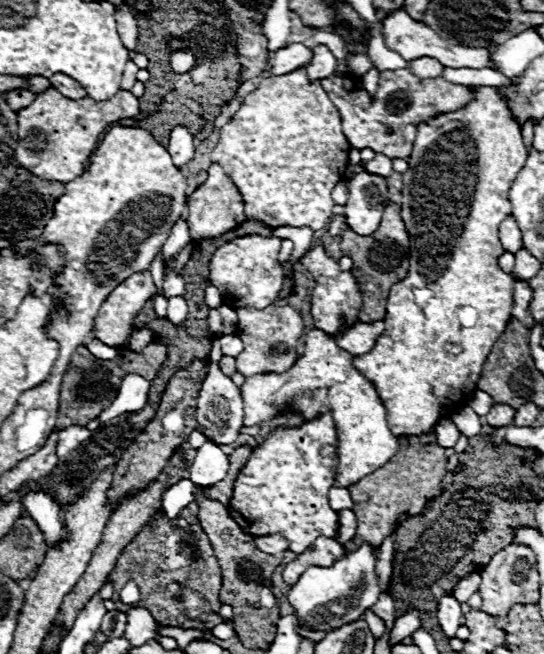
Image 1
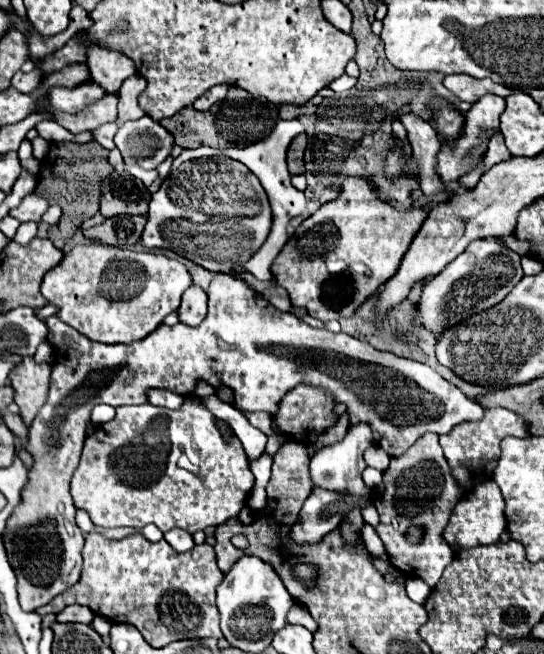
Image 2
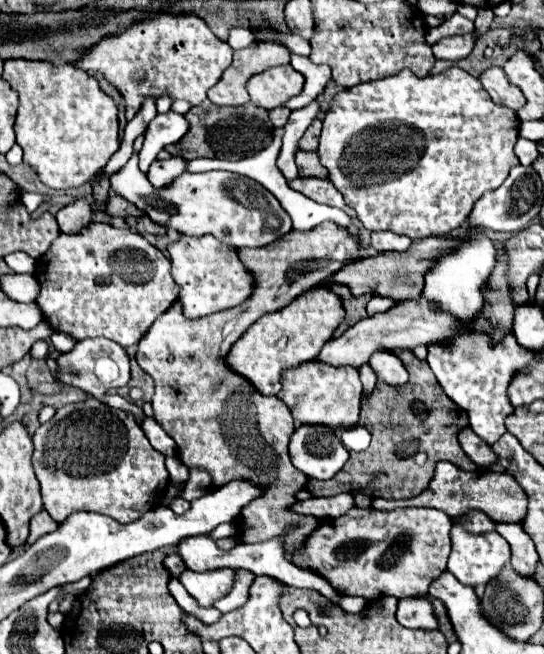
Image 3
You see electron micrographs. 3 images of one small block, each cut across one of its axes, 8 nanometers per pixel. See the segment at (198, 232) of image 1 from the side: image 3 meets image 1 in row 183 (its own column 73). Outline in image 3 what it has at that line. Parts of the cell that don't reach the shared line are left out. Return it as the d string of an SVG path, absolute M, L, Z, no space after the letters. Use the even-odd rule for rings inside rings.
M76 200L70 206L64 206L62 210L58 210L56 220L60 224L60 230L66 234L74 234L76 230L80 230L80 226L88 224L90 218L90 204L86 200Z

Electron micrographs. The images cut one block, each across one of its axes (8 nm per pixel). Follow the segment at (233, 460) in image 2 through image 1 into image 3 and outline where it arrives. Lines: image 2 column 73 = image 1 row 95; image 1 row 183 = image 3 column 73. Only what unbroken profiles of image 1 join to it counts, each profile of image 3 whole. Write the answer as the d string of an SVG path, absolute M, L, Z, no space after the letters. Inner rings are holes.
M92 396L84 402L74 402L58 408L54 418L40 424L32 440L32 464L42 486L42 502L52 520L58 524L62 524L74 512L98 512L114 518L120 524L128 524L140 518L144 512L152 510L152 506L160 506L166 494L170 474L164 464L164 454L150 446L146 434L130 412L110 408Z

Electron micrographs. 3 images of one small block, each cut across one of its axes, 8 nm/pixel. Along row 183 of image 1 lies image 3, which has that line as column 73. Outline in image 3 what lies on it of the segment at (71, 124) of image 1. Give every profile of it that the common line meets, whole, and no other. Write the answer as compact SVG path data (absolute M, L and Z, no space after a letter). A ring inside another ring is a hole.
M162 12L156 14L154 18L146 18L128 26L120 34L106 36L100 42L92 44L88 50L82 52L82 56L76 62L72 62L72 66L86 72L102 72L104 78L122 94L126 102L126 120L132 120L134 114L142 108L146 98L158 100L162 96L170 96L172 100L186 100L190 102L190 106L198 106L200 102L206 100L206 92L220 80L222 70L230 62L232 62L232 48L220 38L216 38L202 18L194 14Z

